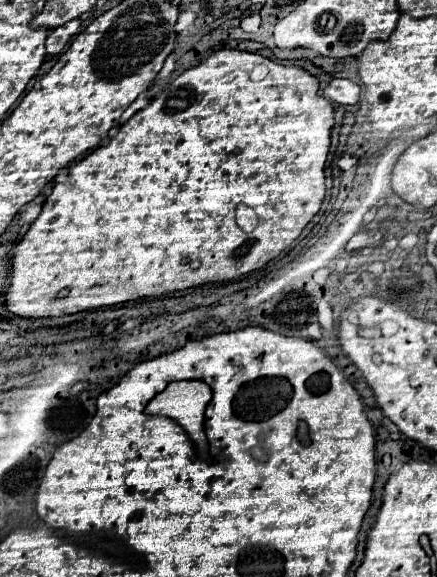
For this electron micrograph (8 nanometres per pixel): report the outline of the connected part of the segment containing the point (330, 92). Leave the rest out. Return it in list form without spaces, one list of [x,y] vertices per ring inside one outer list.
[[[333,78],[331,84],[323,90],[323,96],[337,104],[357,104],[359,100],[359,86],[353,80]]]

